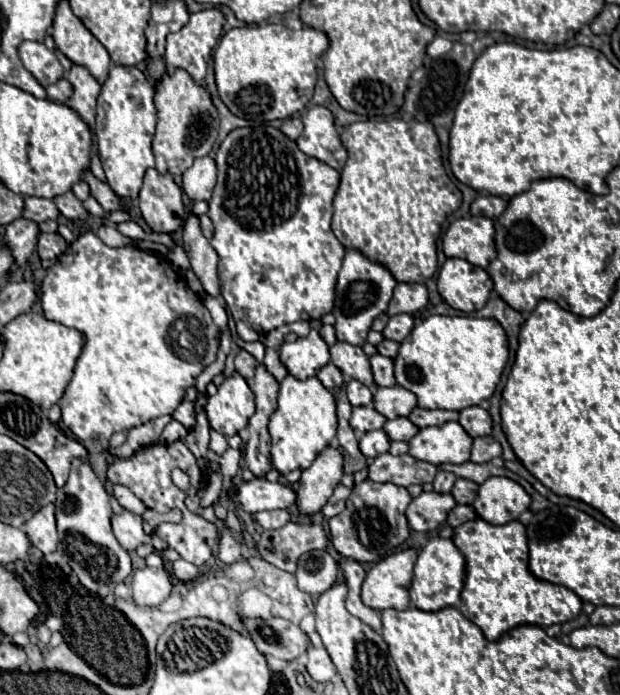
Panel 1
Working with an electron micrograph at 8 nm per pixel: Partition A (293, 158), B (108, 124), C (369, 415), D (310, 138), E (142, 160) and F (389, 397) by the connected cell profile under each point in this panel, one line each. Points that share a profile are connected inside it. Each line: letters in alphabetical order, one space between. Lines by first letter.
A
B E
C
D
F

